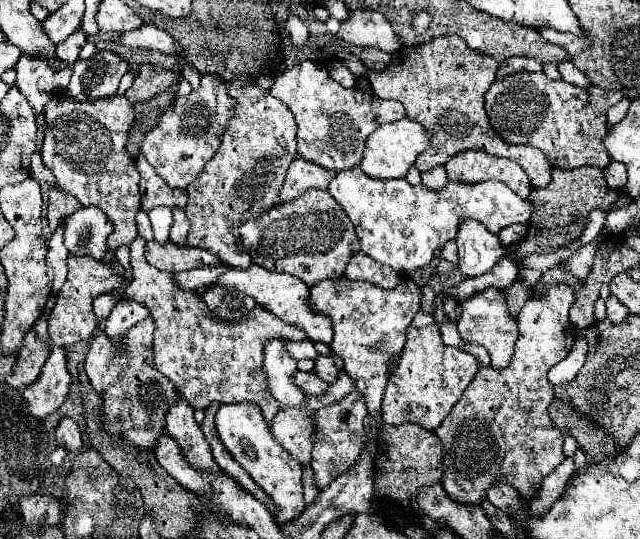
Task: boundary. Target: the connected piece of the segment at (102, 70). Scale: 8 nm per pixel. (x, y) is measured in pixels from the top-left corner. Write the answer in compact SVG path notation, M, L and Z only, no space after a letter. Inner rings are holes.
M110 50L98 52L88 60L78 60L68 84L68 96L74 100L82 96L82 102L114 96L126 70L128 62Z

